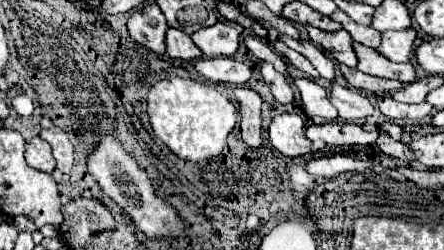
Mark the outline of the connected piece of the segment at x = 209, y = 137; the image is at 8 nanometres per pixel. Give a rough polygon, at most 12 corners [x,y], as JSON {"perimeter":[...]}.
{"perimeter":[[164,78],[154,136],[178,158],[218,156],[236,108],[214,86]]}

